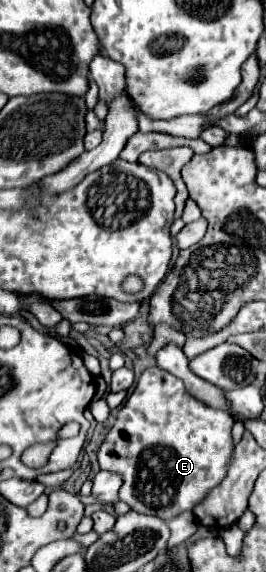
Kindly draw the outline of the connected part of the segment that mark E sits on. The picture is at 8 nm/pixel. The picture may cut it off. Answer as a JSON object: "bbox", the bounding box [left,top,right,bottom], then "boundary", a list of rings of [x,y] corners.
{"bbox":[97,368,233,522],"boundary":[[[147,368],[131,396],[117,412],[113,428],[107,432],[103,444],[97,450],[97,462],[101,470],[121,474],[123,486],[119,490],[119,500],[127,502],[131,510],[139,514],[157,516],[169,522],[181,512],[193,510],[193,506],[205,500],[213,486],[223,482],[225,472],[229,470],[229,462],[233,460],[231,426],[233,418],[227,412],[215,410],[193,398],[177,376],[161,368]]]}

